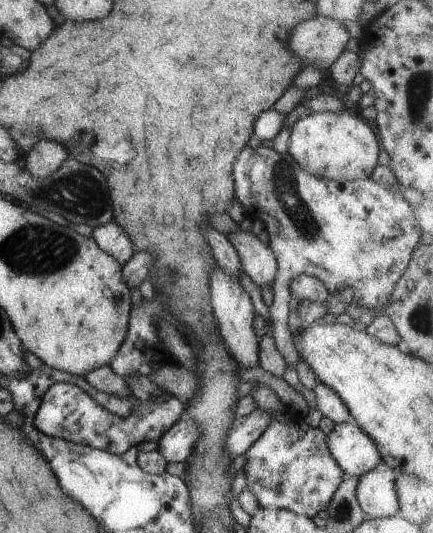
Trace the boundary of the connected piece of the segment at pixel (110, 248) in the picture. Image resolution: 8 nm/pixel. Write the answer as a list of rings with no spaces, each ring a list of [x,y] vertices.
[[[105,223],[93,228],[92,239],[113,259],[117,259],[121,265],[131,260],[135,253],[133,243],[125,229],[119,223]]]

